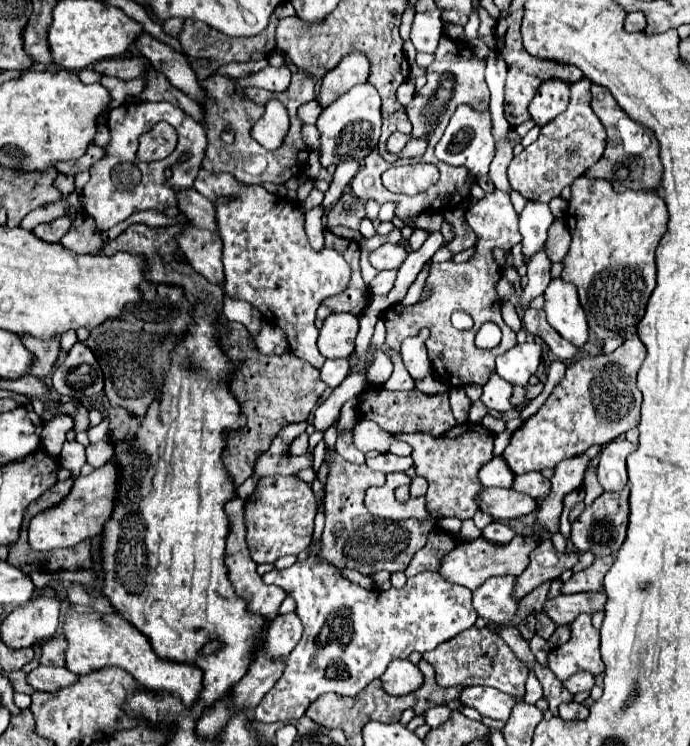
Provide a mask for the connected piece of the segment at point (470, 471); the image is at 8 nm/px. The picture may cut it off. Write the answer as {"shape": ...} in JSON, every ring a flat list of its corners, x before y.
{"shape":[[463,423,453,427,447,435,441,439,435,439,431,435,423,433,397,433,391,435,397,441,405,441,413,447,413,461,415,461,415,473,419,477,425,477,429,483,429,491,425,495,429,513,439,517,459,517,459,519,473,519,473,515,479,511,477,497,483,491,483,485,479,481,479,469,489,463,493,454,495,435,477,423]]}

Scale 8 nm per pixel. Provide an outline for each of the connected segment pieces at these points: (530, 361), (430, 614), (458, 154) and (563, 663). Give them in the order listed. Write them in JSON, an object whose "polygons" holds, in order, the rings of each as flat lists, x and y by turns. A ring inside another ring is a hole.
{"polygons":[[[525,341,497,357,495,367,497,374,509,381,511,385,525,387,529,377,535,375,541,361,541,345,535,341]],[[319,545,307,561,297,561,293,567,283,571,273,569,262,576,265,584,279,585,295,599,295,613,305,631,299,645,287,657,283,675,253,711,261,723,299,719,323,693,333,691,353,697,373,679,381,677,393,659,405,659,413,651,431,651,439,643,473,627,477,619,471,605,471,591,447,581,439,573,419,573,403,589,367,591,343,579,337,567,319,561,315,557,317,551],[345,625,351,631,349,643,345,643]],[[459,105,455,109,455,113,451,115,451,121,449,121,441,141,435,145,435,157,449,165,463,165,469,169,471,177,481,179,483,175,487,175,493,155,495,155,495,141,491,135,489,113,479,115,479,111,473,111,467,105]],[[582,613,570,625,568,642,549,651,549,669,561,679,569,679,579,671,601,675,605,671,601,659,600,633,592,625,592,617]]]}

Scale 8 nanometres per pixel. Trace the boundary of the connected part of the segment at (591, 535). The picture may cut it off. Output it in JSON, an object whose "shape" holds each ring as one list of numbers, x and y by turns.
{"shape":[[629,487,617,493,603,493,599,495,591,507,587,507,579,519,571,525,571,541,577,551,591,551,595,557,613,555,625,539,627,531,627,499,629,499]]}

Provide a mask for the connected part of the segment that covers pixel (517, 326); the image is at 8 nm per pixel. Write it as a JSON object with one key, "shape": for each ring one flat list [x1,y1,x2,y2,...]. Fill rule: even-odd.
{"shape":[[509,301,501,303,501,314,505,324,515,333,522,328,521,320,518,317,516,309]]}

